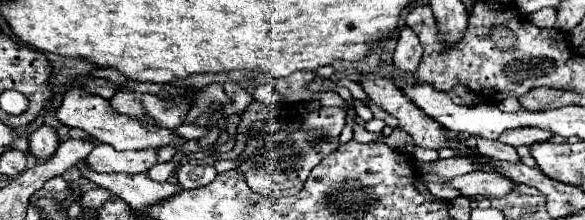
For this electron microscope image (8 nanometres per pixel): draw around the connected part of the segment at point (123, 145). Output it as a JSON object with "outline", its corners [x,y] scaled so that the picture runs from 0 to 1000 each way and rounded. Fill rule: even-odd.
{"outline":[[[123,395],[109,423],[103,486],[96,495],[96,541],[113,568],[113,577],[133,577],[140,595],[147,595],[154,623],[161,623],[171,650],[191,659],[202,686],[236,686],[236,677],[256,677],[256,668],[280,668],[280,659],[297,659],[301,677],[311,668],[315,632],[297,614],[291,586],[277,586],[267,568],[250,568],[239,541],[229,532],[215,532],[198,514],[188,468],[168,432],[150,432],[140,395]]]}

